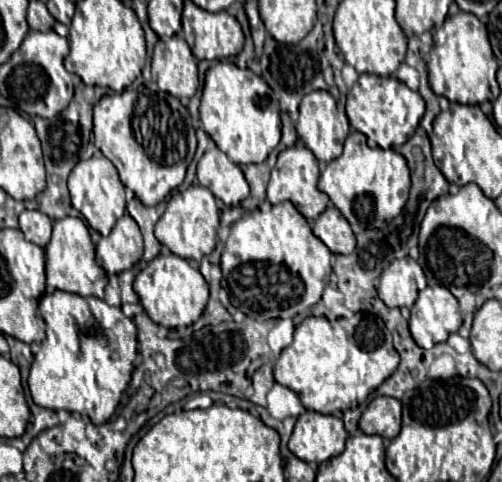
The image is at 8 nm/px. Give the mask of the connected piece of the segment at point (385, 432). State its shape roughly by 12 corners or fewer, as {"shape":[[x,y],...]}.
{"shape":[[376,397],[360,429],[394,439],[400,431],[398,399]]}

